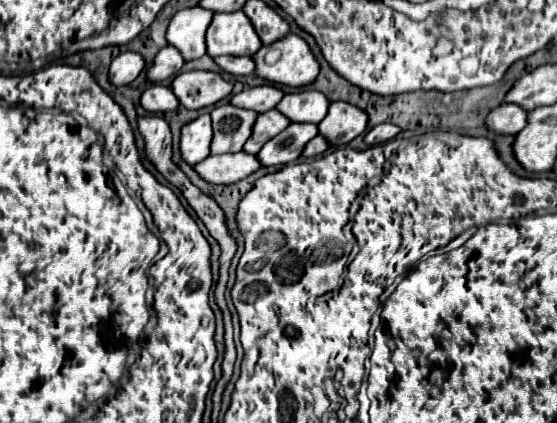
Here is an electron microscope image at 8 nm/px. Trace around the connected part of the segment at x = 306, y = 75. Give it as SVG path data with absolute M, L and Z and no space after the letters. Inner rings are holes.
M288 33L282 41L260 47L260 51L252 55L252 59L256 63L254 73L260 79L266 79L270 83L280 83L286 87L310 85L320 69L318 61L308 49L308 43L302 37L292 33ZM270 49L280 51L280 59L272 65L264 63L264 53L268 53Z

